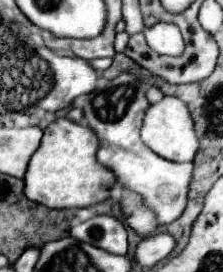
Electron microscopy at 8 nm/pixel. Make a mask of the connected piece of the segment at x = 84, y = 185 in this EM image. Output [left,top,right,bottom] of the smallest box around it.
[25,117,117,209]

